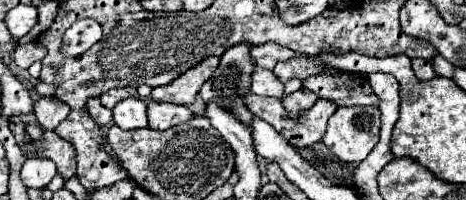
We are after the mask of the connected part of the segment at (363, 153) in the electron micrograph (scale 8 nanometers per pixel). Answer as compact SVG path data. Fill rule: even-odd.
M339 107L321 139L325 147L341 161L363 161L379 143L381 111L377 107Z

